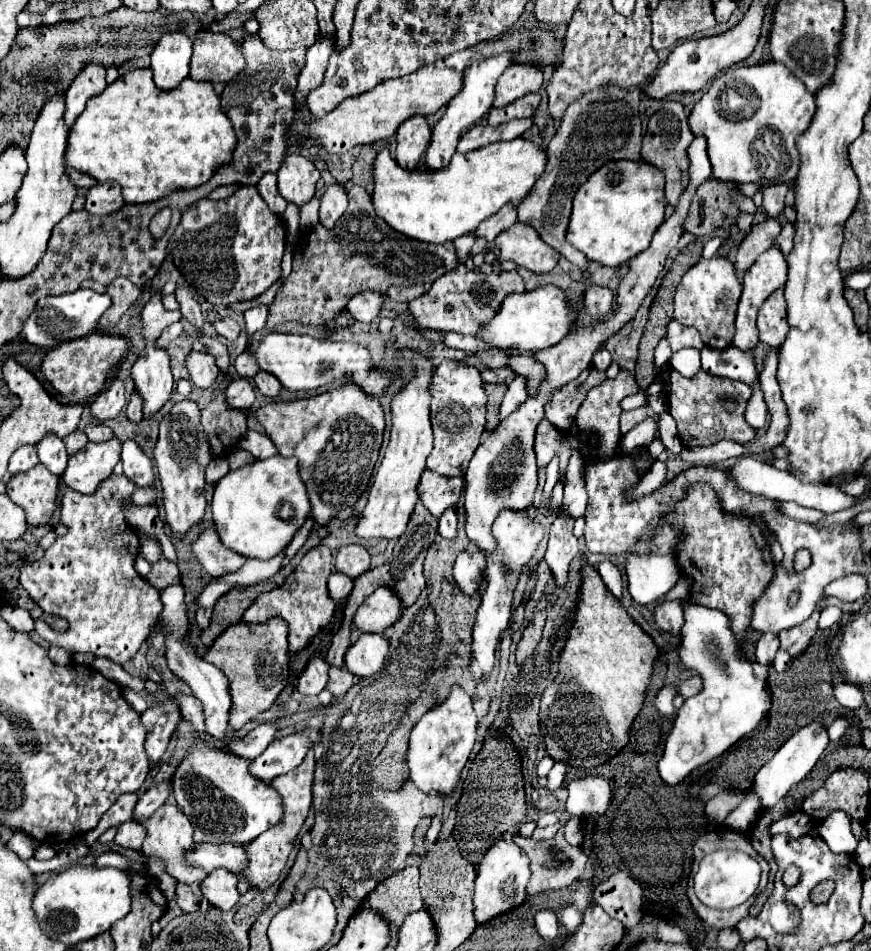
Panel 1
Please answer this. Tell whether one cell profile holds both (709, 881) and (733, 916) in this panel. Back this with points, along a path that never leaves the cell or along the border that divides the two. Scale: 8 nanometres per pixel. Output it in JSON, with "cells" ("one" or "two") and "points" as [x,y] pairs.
{"cells":"two","points":[[696,895],[702,903],[709,905],[711,908],[719,910],[733,909],[734,907],[739,907],[740,905],[743,905],[745,903]]}

